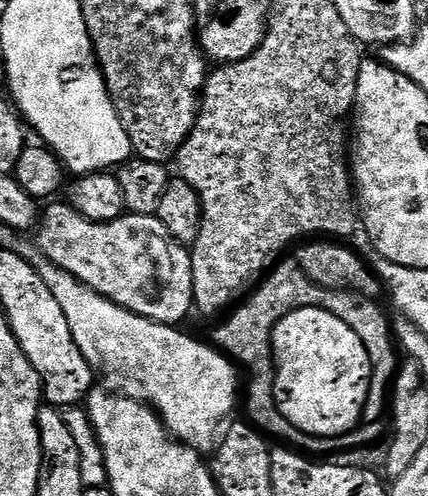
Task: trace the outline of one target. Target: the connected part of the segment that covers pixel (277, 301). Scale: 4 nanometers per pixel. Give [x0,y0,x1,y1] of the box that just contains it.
[213,261,304,379]

